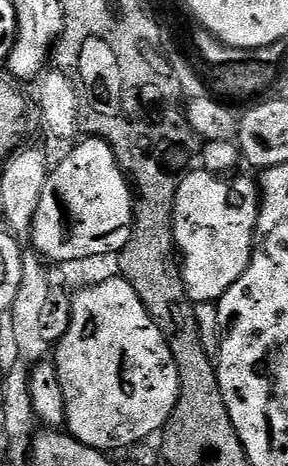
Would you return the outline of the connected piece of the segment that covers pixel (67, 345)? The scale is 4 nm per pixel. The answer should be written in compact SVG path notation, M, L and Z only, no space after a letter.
M122 276L95 282L84 290L74 291L71 298L71 323L53 350L53 365L61 380L65 396L66 433L94 450L123 450L150 434L158 435L166 426L179 399L177 364L161 336L161 328L153 324L141 296L133 292Z

